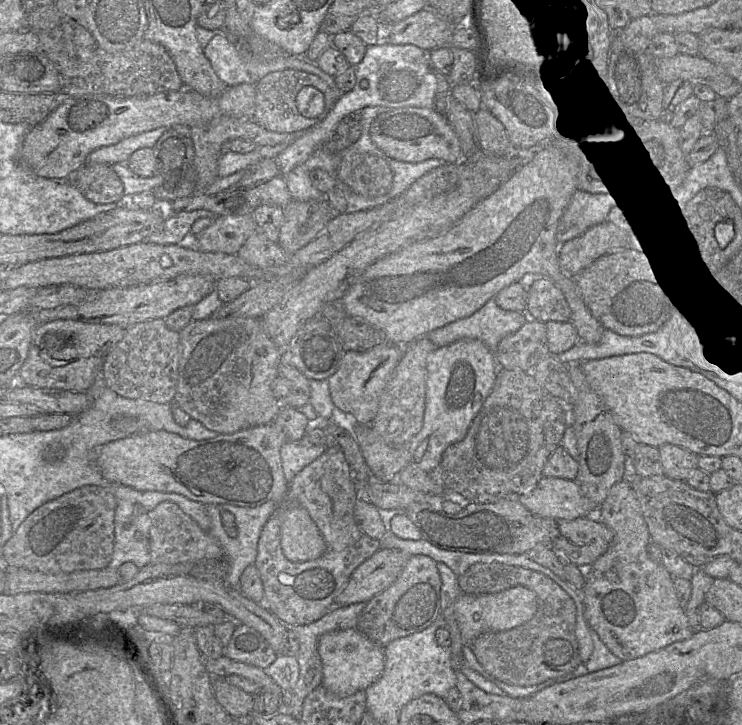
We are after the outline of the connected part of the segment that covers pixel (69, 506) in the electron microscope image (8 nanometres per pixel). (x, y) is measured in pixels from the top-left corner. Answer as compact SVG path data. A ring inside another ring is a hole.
M86 485L45 503L31 513L3 547L8 567L48 574L108 567L114 551L117 500L108 489Z

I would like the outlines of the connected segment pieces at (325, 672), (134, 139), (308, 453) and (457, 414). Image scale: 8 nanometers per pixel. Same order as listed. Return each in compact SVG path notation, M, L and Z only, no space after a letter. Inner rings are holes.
M357 628L334 630L321 635L317 650L322 662L321 685L339 697L366 690L380 677L384 669L384 648L371 641Z
M179 125L159 127L132 135L118 143L100 147L89 155L88 162L102 163L108 161L108 164L113 165L115 162L127 161L138 150L157 144L157 141L159 141L169 129L178 126Z
M287 441L281 448L281 460L285 478L290 484L297 473L326 451L325 445L313 445Z
M462 339L437 347L427 358L427 390L424 423L408 449L413 462L427 473L440 465L443 452L450 445L463 440L468 429L491 393L499 366L495 352L475 339Z

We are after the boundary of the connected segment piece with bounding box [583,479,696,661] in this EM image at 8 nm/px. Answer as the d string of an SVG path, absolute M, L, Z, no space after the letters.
M623 479L613 485L596 515L614 535L608 550L586 571L584 592L584 618L607 648L623 661L642 657L663 649L677 641L692 637L696 631L689 624L686 608L677 597L674 577L663 564L649 557L648 547L652 543L649 528L642 515L639 500L632 480Z

